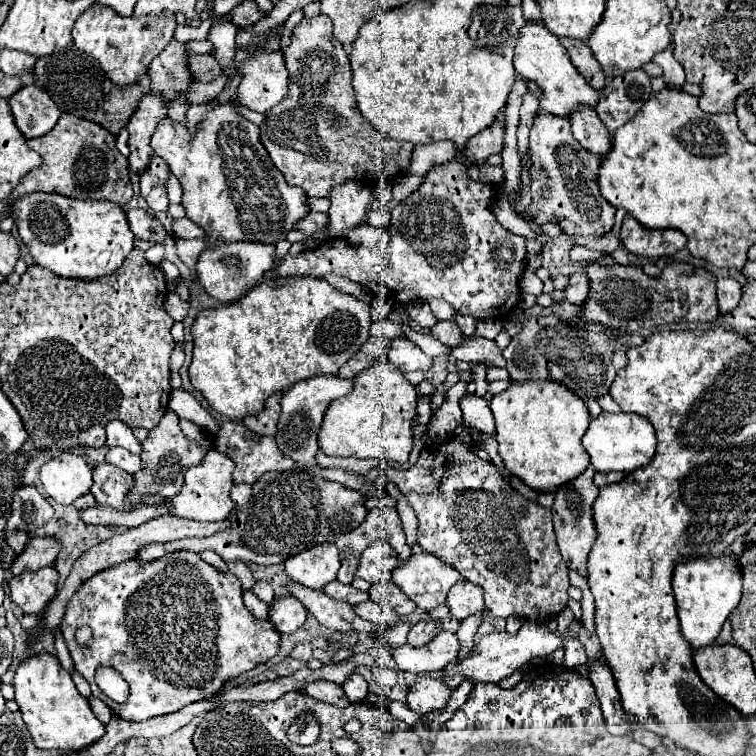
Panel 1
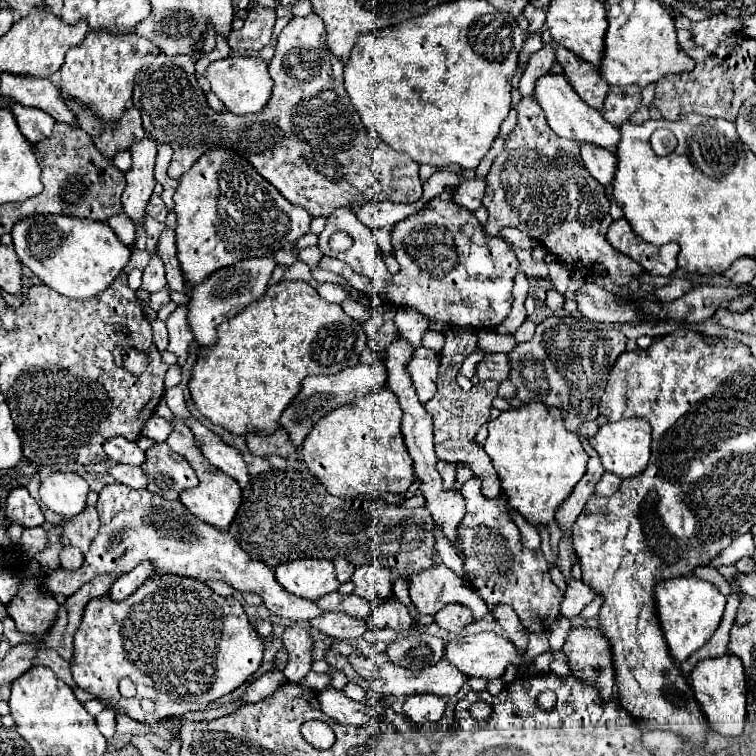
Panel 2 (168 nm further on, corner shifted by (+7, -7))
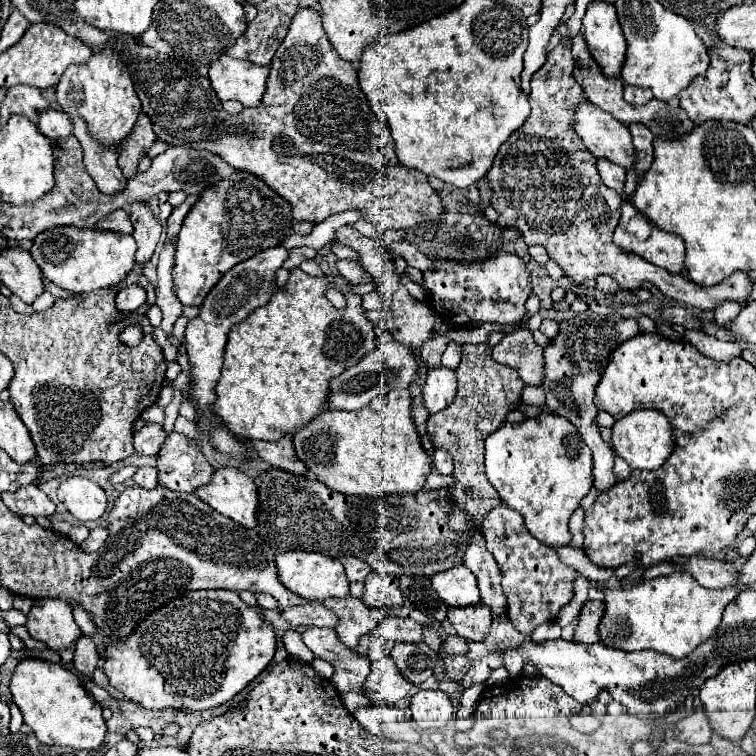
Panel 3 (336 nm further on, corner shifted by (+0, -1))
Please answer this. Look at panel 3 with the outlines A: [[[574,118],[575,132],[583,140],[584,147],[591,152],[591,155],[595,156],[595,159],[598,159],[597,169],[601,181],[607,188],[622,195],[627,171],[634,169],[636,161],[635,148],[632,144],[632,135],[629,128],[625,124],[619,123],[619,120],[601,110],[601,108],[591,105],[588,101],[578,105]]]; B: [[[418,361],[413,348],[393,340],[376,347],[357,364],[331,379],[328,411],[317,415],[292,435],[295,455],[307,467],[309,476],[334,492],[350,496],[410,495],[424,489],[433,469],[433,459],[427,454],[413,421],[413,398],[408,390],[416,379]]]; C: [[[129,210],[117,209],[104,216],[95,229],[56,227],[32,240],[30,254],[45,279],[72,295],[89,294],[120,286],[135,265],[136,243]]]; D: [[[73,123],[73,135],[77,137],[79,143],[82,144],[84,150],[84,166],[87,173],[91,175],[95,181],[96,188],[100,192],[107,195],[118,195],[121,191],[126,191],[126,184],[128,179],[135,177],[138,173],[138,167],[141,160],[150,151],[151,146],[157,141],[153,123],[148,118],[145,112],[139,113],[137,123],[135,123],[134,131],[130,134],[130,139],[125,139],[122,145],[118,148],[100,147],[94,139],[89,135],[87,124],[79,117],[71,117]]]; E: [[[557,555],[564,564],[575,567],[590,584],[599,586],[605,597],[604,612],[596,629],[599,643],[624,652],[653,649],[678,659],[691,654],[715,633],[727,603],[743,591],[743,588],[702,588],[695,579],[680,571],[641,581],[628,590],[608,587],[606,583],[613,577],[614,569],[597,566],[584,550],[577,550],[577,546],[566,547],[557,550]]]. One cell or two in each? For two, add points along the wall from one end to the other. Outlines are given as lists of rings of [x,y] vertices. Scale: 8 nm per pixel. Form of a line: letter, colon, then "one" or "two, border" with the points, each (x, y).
A: two, border (598, 159), (603, 158), (616, 163), (626, 171)
B: two, border (407, 389), (394, 389), (383, 395), (378, 395), (359, 409), (328, 409)
C: two, border (95, 229), (117, 231), (131, 235)
D: two, border (117, 148), (117, 164), (127, 179)
E: one

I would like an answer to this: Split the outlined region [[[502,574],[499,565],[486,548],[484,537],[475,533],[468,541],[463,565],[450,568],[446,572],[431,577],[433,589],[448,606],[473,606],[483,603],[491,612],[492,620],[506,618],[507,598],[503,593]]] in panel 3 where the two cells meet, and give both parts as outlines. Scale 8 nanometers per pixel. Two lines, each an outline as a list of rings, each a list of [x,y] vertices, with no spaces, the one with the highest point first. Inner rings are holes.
[[[475,533],[468,541],[463,565],[476,576],[484,607],[488,607],[492,620],[506,618],[507,598],[503,593],[502,574],[499,565],[486,548],[484,537]]]
[[[465,565],[450,568],[431,577],[433,589],[448,606],[480,604],[481,596],[476,576]]]

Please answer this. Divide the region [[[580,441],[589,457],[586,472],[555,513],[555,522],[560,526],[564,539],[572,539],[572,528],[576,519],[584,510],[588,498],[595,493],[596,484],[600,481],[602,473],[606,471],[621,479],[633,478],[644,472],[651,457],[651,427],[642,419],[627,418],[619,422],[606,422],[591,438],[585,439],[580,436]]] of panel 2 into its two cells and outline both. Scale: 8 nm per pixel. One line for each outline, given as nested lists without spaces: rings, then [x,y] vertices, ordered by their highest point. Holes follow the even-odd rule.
[[[627,418],[619,422],[606,422],[587,440],[593,451],[597,453],[604,470],[621,479],[642,474],[651,457],[651,427],[646,420]]]
[[[580,436],[580,441],[589,457],[586,472],[555,513],[555,522],[560,526],[564,539],[572,539],[572,528],[576,523],[576,519],[584,510],[588,498],[595,493],[596,484],[600,481],[602,473],[605,472],[597,453],[588,444],[588,440]]]

